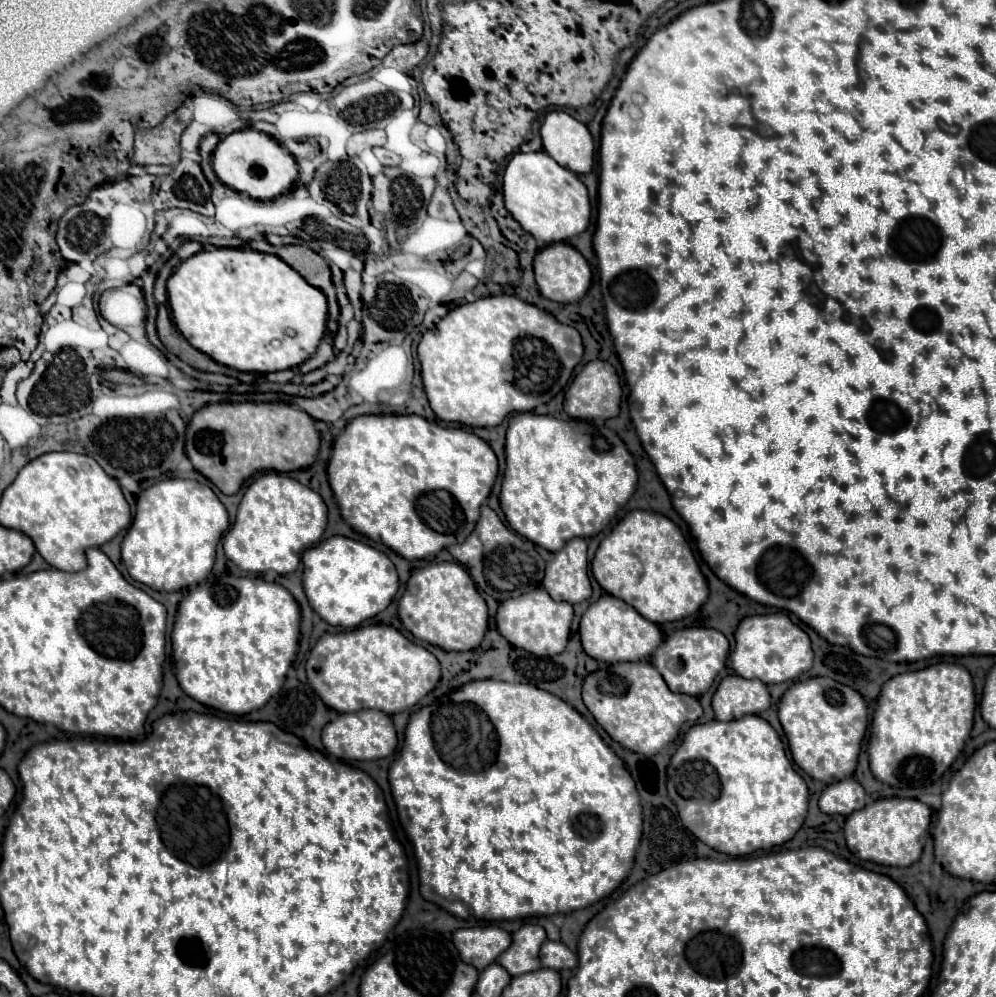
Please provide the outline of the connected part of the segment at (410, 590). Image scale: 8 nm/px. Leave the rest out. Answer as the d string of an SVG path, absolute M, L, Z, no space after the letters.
M458 562L428 564L414 570L398 602L398 616L416 638L444 650L474 650L480 646L488 628L488 608L478 594L470 574Z

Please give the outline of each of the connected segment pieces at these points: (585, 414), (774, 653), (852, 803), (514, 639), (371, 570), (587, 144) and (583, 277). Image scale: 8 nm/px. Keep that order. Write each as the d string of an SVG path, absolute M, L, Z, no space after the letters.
M592 360L572 380L572 384L566 392L564 410L568 416L578 418L578 420L614 418L620 412L620 398L622 398L622 388L620 388L620 378L618 378L614 366L606 360Z
M786 614L746 616L736 630L736 648L732 652L732 668L742 678L758 678L764 684L794 680L812 666L812 648L808 634L792 624Z
M844 778L830 786L820 796L820 810L826 814L848 816L866 806L866 792L856 778Z
M538 588L534 592L528 592L526 596L510 598L500 604L496 614L498 632L516 648L524 648L532 654L540 656L556 656L560 654L570 636L570 624L572 624L572 606L566 602L556 602L550 598L550 594L544 588Z
M332 536L302 554L304 592L314 612L332 626L354 628L364 620L386 610L398 592L398 574L392 560L364 544L346 536Z
M562 110L548 112L542 128L544 150L564 168L576 174L588 174L594 164L594 140L586 124Z
M558 242L558 244L550 244L546 248L542 248L536 258L534 258L534 276L536 276L536 284L540 288L540 294L548 300L554 302L578 302L586 290L590 288L590 266L586 262L586 258L570 244L566 242Z

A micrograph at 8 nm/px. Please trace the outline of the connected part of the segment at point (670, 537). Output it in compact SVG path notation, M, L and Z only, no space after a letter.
M634 510L600 542L592 574L612 596L634 606L646 620L664 624L694 614L708 596L708 584L682 530L664 514Z

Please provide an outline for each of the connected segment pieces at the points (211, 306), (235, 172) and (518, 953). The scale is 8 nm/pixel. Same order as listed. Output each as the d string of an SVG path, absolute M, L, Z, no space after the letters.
M250 248L202 250L184 260L168 280L168 300L176 328L194 348L208 354L212 360L242 372L268 374L300 366L316 352L328 318L324 292L306 284L306 280L302 280L302 276L284 260L278 260L278 256Z
M244 128L228 134L214 150L212 166L216 176L238 192L246 192L254 200L272 200L278 194L292 188L298 178L298 168L294 156L284 150L272 136L258 132L254 128Z
M526 924L512 934L512 946L502 952L498 964L508 970L510 976L520 976L538 970L538 952L546 940L546 930L538 924Z

